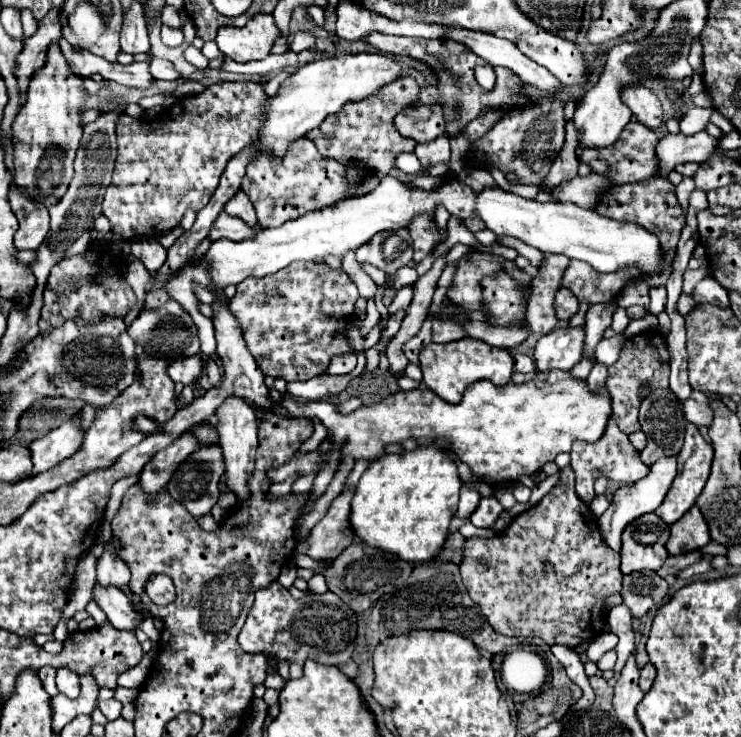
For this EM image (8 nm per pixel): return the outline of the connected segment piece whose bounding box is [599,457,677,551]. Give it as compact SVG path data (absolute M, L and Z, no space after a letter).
M677 457L659 459L659 461L651 467L651 471L649 471L649 475L647 475L645 479L641 479L641 481L629 485L629 487L621 487L621 489L615 491L609 509L599 517L601 537L605 539L605 543L607 543L611 549L615 549L615 551L621 549L621 533L623 533L623 529L625 529L631 521L635 521L637 517L641 517L641 515L645 515L645 513L653 513L653 511L661 505L661 501L665 499L665 495L667 495L671 483L673 483L673 479L675 479L675 475L677 475Z

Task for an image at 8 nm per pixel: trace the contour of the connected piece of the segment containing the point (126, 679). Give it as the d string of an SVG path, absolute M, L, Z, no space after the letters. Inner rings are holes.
M145 655L145 657L141 659L141 663L139 663L139 665L135 665L133 669L129 669L129 671L125 671L125 673L121 673L121 675L119 675L117 685L139 689L139 687L143 685L143 681L145 681L145 677L147 677L149 669L151 669L151 663L153 663L153 661L151 661L151 657L149 657L149 655Z

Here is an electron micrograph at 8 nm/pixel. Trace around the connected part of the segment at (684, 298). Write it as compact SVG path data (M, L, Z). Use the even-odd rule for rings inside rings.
M682 293L677 303L677 309L679 313L685 317L695 308L695 305L697 304L691 295L687 296L686 294Z

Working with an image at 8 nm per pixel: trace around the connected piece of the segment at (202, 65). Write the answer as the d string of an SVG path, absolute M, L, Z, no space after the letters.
M192 45L186 48L184 57L187 62L199 70L204 70L208 67L209 60L202 54L201 50Z

